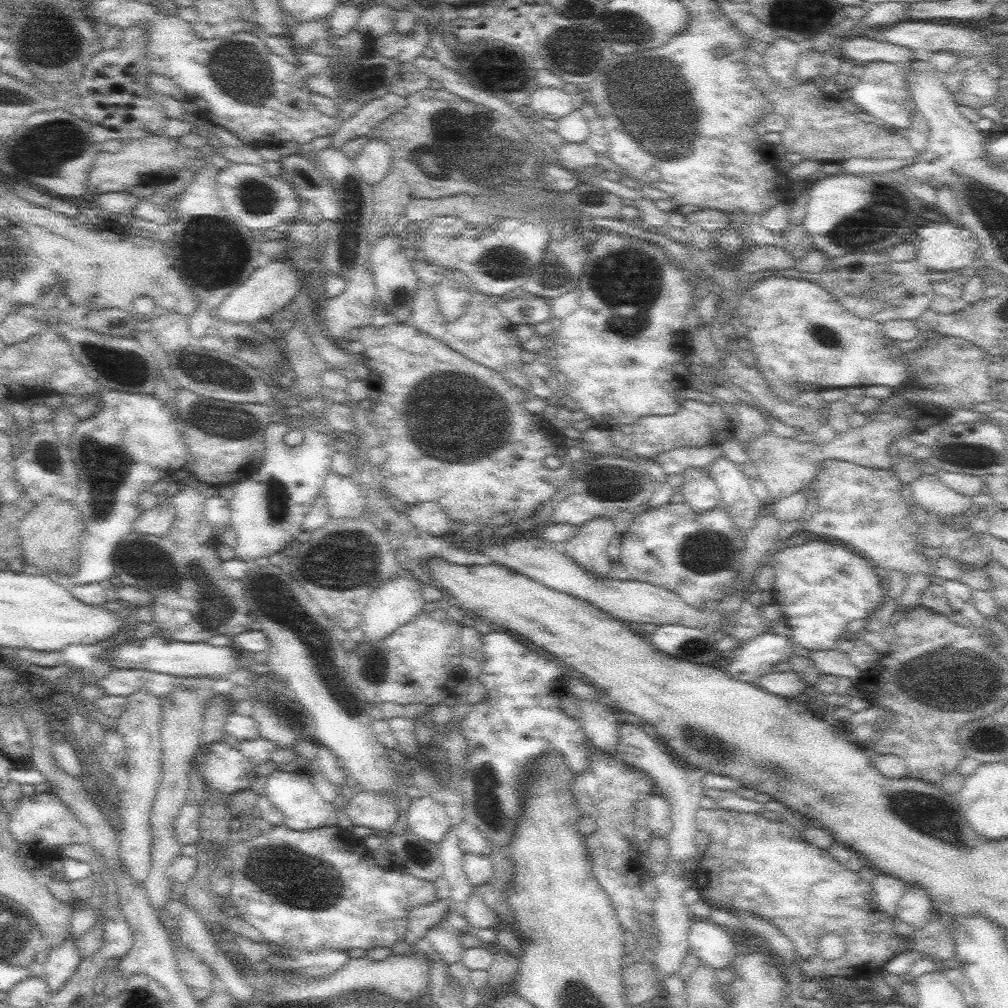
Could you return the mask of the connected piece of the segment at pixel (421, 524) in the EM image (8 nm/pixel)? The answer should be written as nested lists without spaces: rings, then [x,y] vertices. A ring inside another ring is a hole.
[[[428,502],[414,504],[406,510],[415,531],[426,532],[434,537],[446,537],[451,527],[450,515],[440,508],[437,503]]]

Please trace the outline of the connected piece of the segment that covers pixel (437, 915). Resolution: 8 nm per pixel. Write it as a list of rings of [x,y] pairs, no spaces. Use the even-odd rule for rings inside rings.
[[[439,899],[430,904],[419,904],[410,909],[408,932],[405,941],[414,945],[426,937],[432,926],[446,920],[448,907],[453,903],[447,899]]]

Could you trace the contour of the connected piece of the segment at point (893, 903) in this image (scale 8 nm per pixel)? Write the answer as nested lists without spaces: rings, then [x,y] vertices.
[[[877,873],[872,880],[877,908],[897,918],[897,906],[907,884],[889,874]]]

